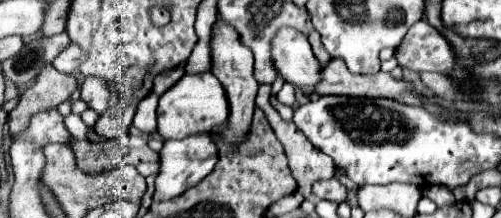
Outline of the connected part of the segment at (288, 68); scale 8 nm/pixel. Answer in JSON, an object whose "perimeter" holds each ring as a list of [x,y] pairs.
{"perimeter":[[[291,27],[279,29],[273,39],[273,59],[285,81],[293,83],[305,97],[315,95],[321,83],[321,65],[305,35]]]}

